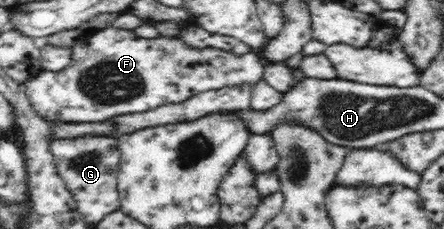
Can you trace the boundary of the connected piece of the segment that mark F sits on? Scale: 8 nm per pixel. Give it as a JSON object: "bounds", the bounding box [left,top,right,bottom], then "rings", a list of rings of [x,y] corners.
{"bounds":[21,26,265,123],"rings":[[[108,26],[74,44],[71,62],[58,72],[43,71],[36,78],[22,84],[21,89],[40,118],[50,122],[94,123],[110,117],[145,112],[155,107],[186,101],[199,93],[230,85],[256,84],[263,80],[265,60],[260,52],[234,55],[214,47],[194,49],[179,36],[146,39],[134,34],[134,30]]]}

